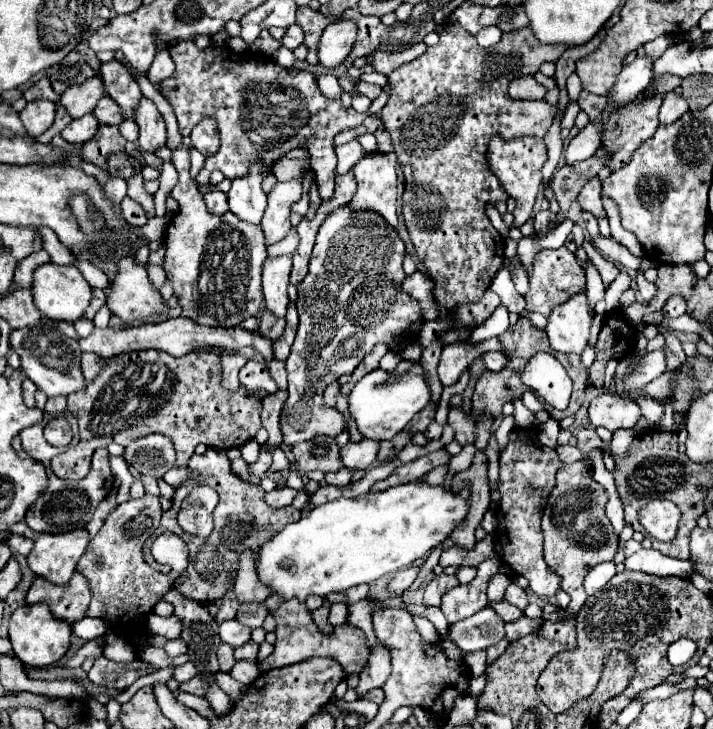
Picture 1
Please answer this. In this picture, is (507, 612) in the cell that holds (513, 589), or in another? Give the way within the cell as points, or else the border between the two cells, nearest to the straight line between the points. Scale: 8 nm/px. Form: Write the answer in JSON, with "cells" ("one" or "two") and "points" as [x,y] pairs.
{"cells":"two","points":[[505,599],[510,604],[513,604],[514,606],[520,608],[520,610],[524,611]]}

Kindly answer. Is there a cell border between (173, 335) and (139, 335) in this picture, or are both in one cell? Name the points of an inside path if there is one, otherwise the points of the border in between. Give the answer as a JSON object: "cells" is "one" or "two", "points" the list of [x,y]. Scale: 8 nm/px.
{"cells":"one","points":[[156,333]]}

